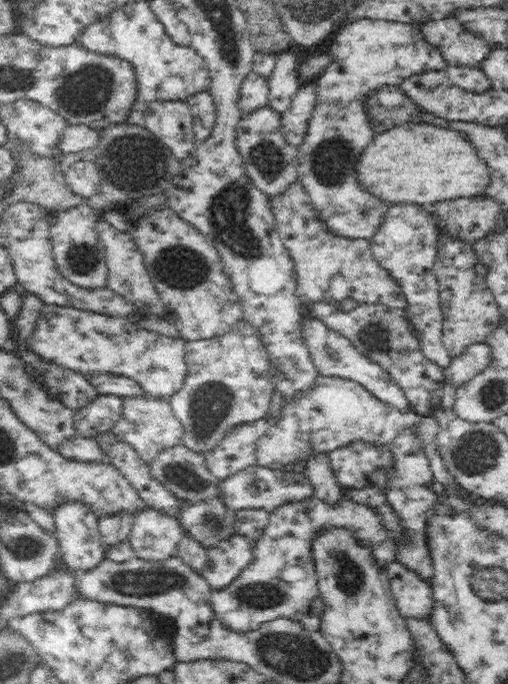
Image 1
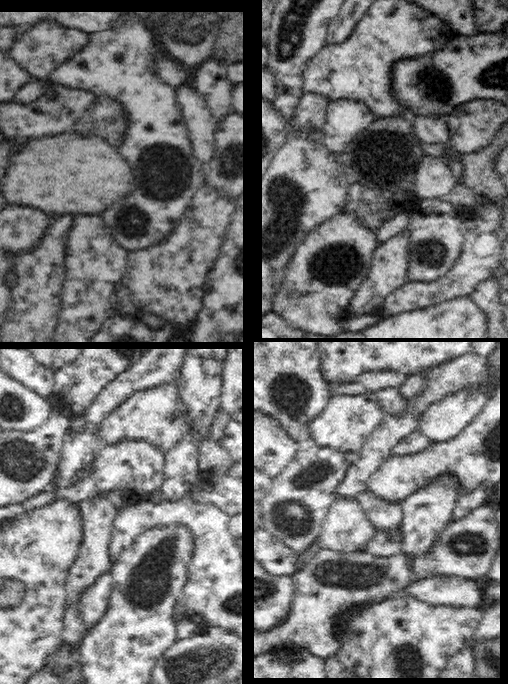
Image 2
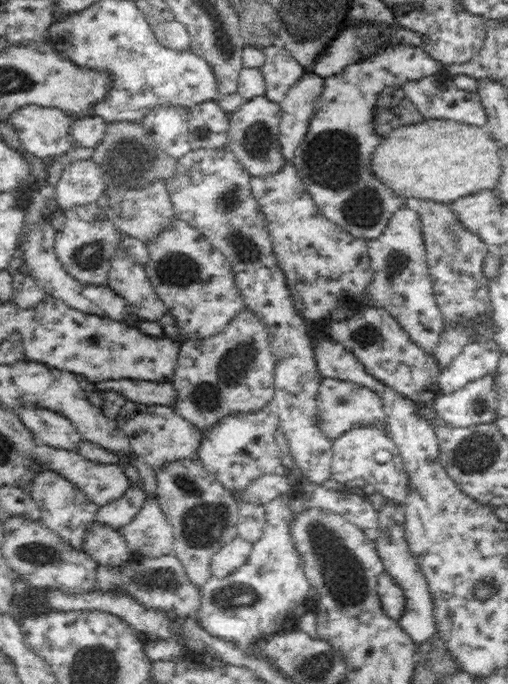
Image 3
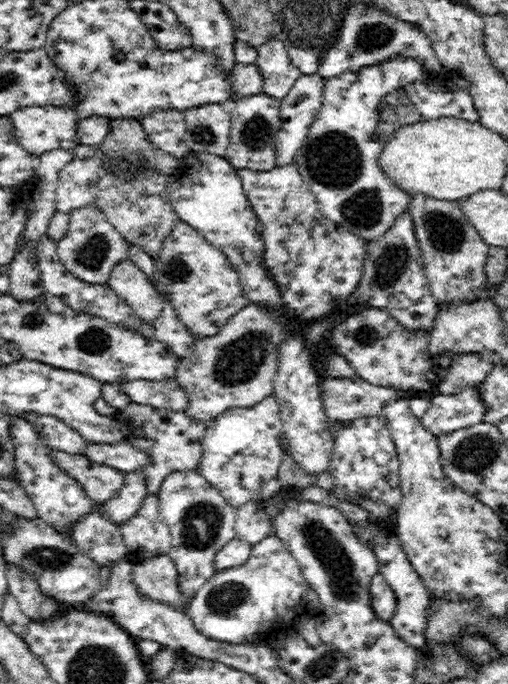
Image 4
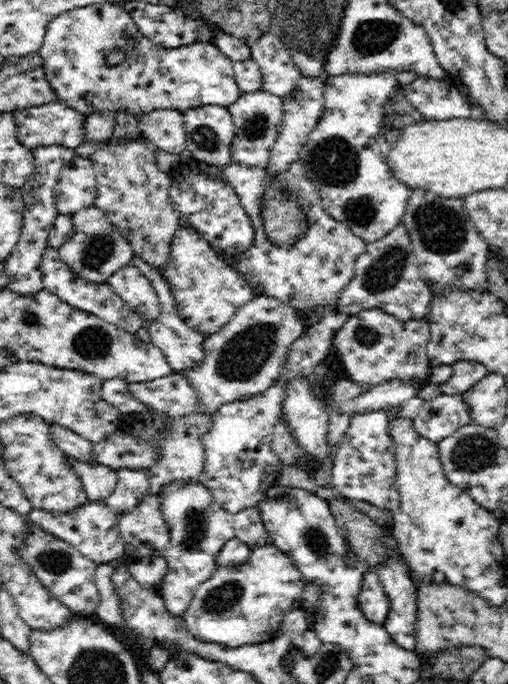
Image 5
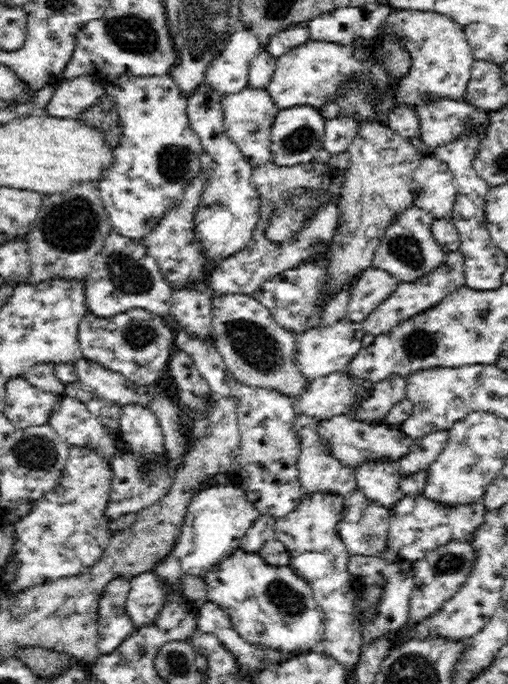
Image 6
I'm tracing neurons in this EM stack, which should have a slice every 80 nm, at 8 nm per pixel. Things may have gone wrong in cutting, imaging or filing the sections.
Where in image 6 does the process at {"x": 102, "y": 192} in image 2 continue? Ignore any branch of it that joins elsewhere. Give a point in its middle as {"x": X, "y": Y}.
{"x": 38, "y": 153}

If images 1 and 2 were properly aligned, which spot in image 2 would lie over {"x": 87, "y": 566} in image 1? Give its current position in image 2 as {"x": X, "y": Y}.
{"x": 411, "y": 559}

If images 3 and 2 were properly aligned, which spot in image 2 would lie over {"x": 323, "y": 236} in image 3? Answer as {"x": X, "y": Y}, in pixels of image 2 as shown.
{"x": 173, "y": 248}

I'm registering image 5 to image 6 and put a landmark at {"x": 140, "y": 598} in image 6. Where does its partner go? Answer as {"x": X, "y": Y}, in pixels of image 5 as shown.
{"x": 367, "y": 598}

